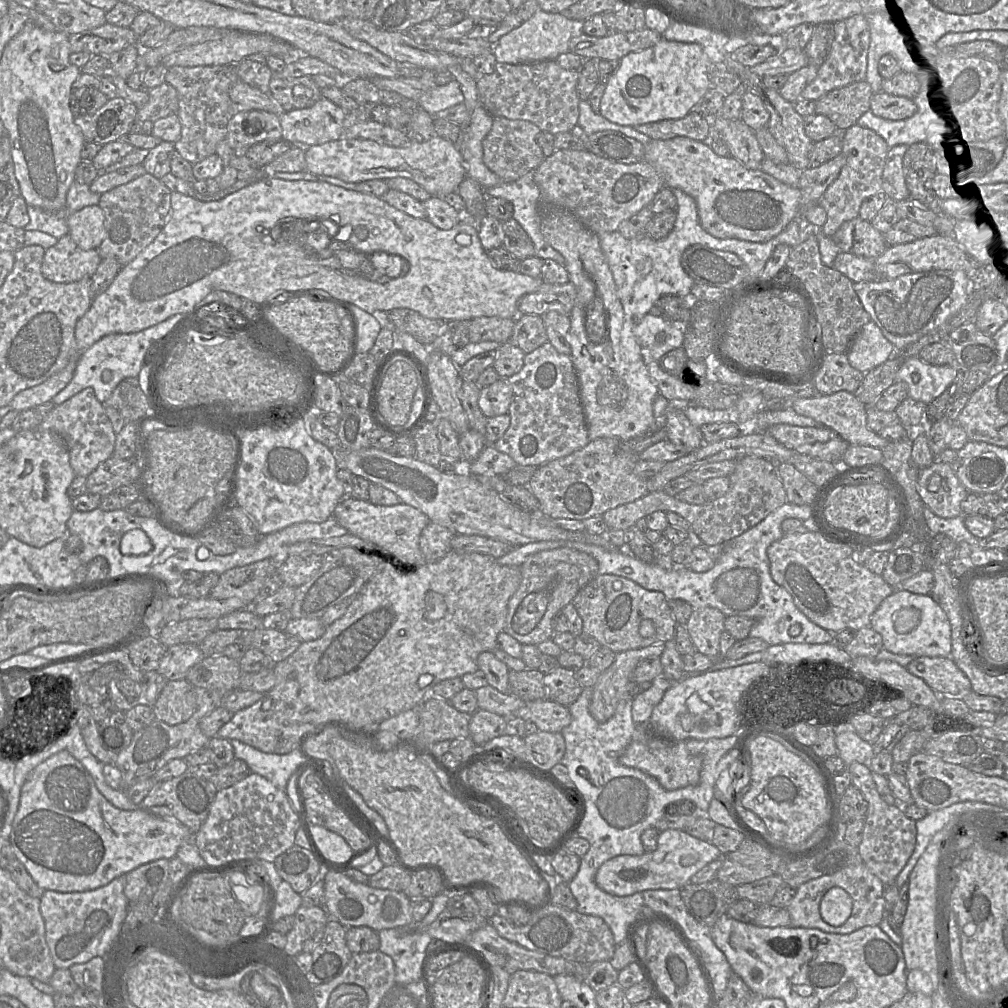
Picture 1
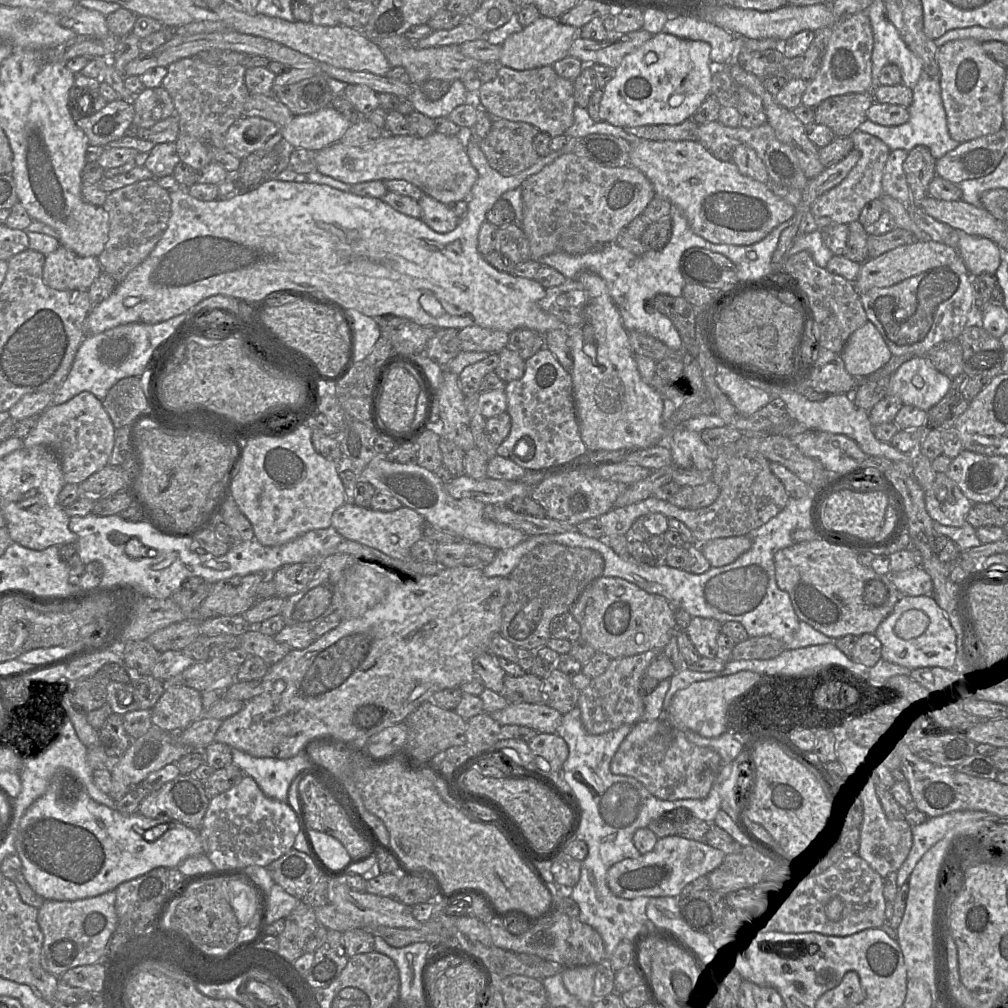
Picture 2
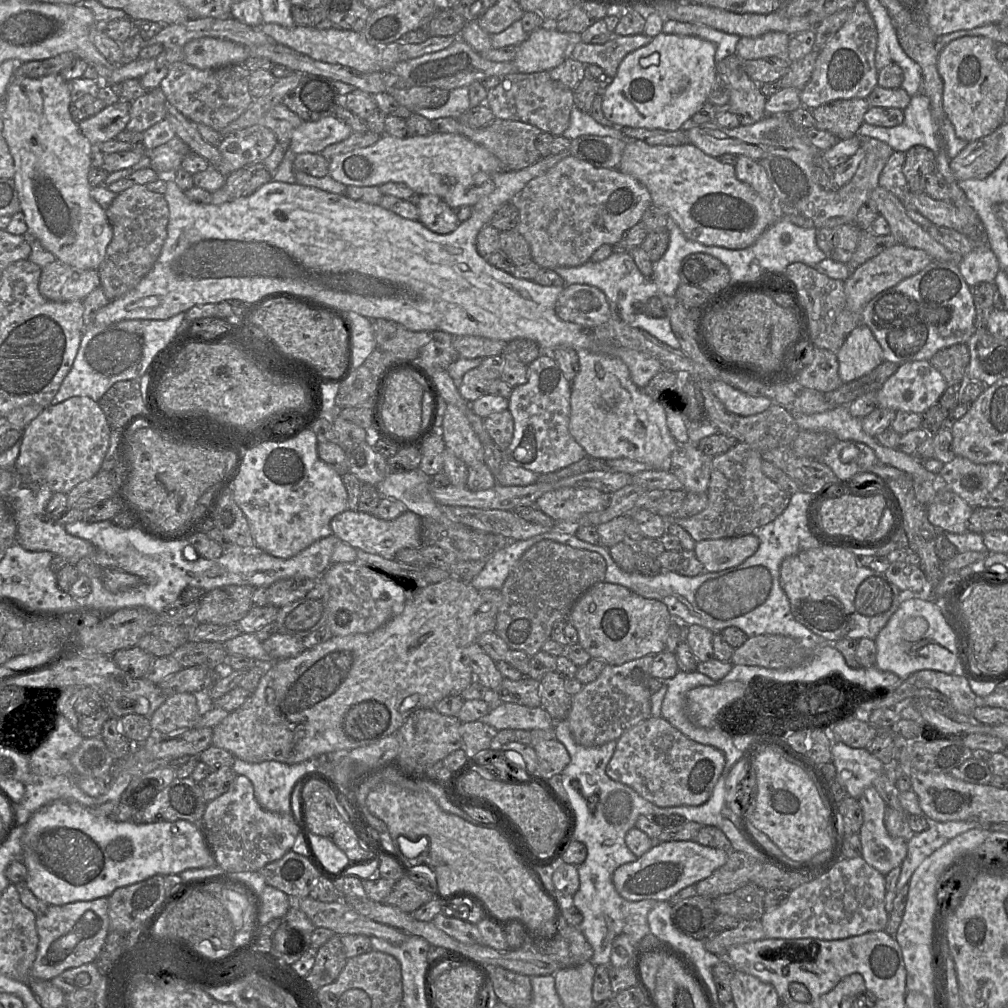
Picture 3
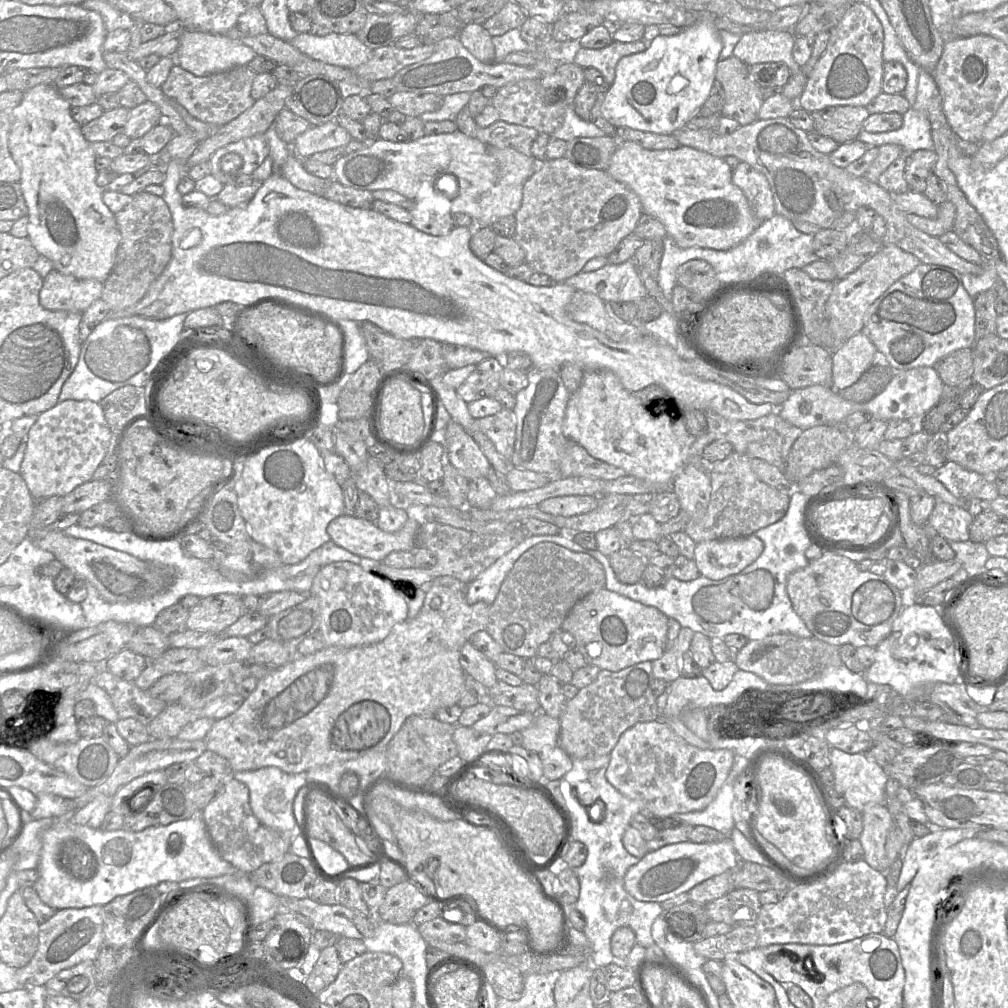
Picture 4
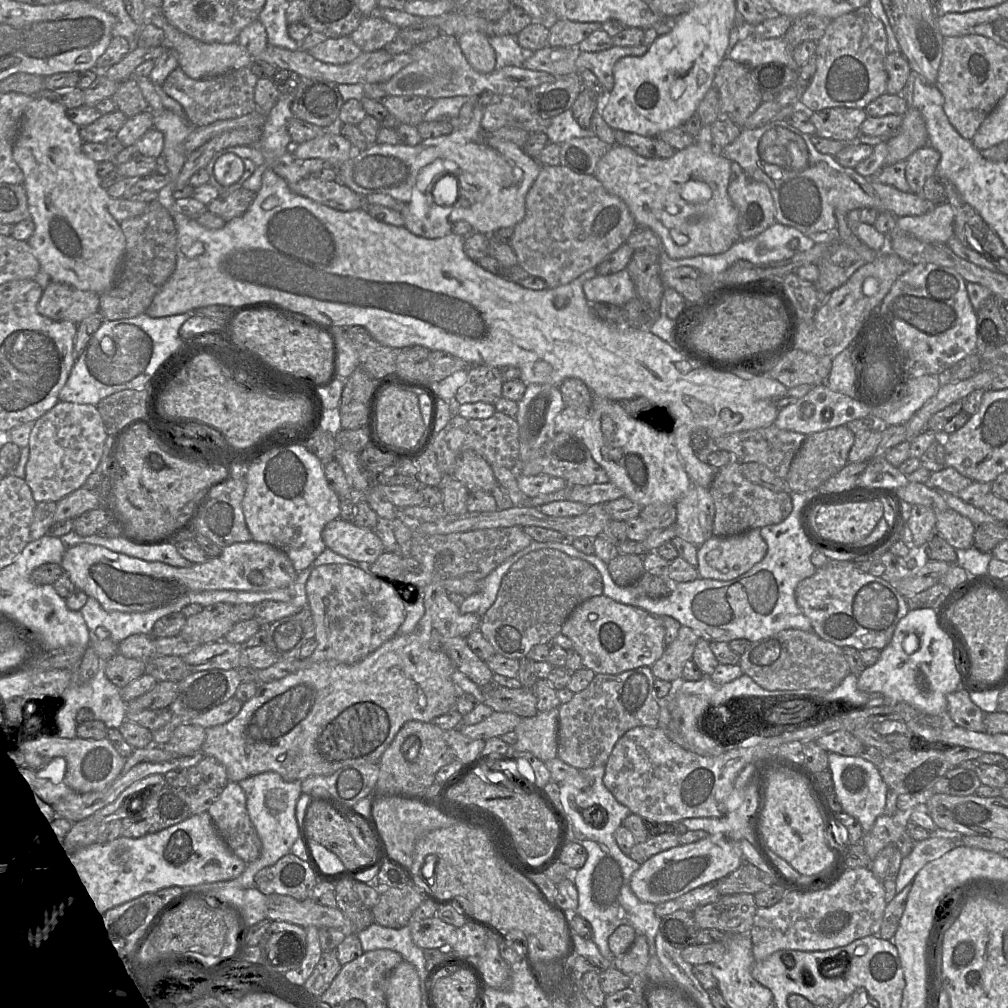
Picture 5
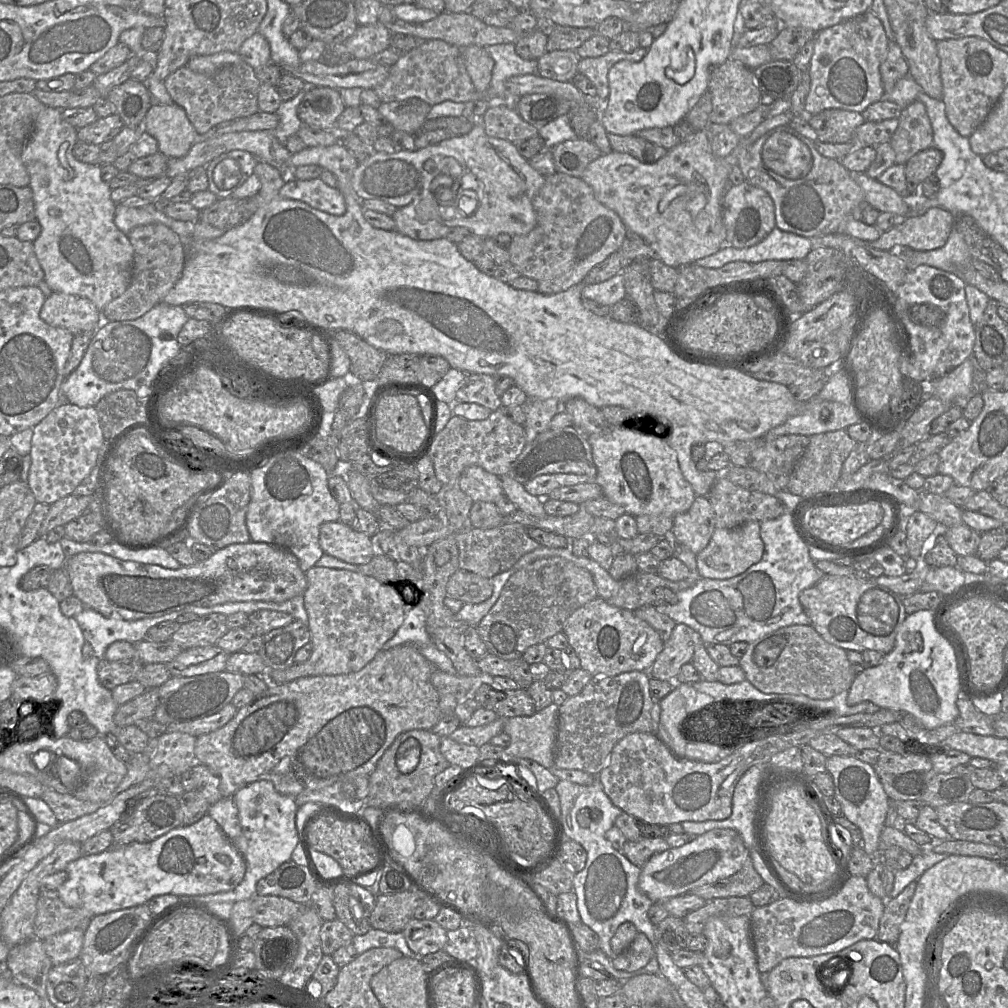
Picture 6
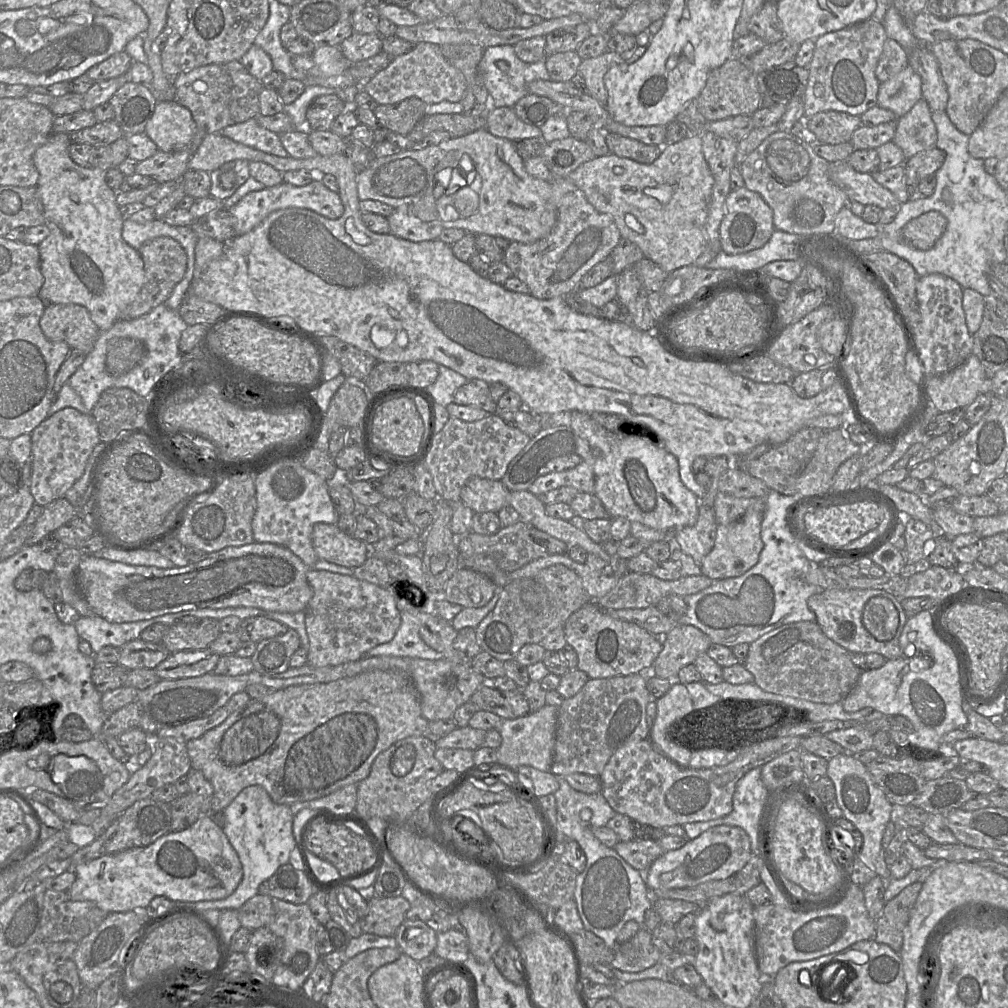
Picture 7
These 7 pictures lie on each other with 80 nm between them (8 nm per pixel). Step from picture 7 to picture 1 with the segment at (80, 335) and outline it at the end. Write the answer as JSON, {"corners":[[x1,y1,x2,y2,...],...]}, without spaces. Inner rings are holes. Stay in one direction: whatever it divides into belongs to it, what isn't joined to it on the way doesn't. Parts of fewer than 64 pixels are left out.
{"corners":[[69,234,45,250,41,271,56,283,70,283,92,277,101,262,98,249,83,250]]}

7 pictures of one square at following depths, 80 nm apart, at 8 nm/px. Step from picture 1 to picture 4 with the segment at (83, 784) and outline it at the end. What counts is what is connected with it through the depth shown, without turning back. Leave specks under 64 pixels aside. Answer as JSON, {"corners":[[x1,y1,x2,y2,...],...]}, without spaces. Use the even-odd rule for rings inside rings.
{"corners":[[202,811,201,815,168,825,150,826,139,832,130,832,122,828,105,831,76,824,69,818,56,818,55,823,43,835,37,870,38,879,33,887,40,899,56,910,104,906,117,896,156,886,162,881,180,882,191,878,213,878,239,873,219,855,213,845,202,818]]}

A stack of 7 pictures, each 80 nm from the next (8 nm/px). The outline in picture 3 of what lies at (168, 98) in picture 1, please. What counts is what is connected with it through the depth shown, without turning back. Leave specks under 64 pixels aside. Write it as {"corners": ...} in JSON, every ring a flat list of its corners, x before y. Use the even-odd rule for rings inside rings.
{"corners":[[160,88,146,91,139,98,130,102,129,121,126,130,144,132,161,121,166,115,166,97]]}

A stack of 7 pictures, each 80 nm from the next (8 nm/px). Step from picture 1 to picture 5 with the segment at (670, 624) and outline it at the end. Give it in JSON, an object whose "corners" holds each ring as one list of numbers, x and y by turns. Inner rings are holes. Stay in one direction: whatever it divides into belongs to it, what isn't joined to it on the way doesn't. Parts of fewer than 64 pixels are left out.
{"corners":[[603,594,578,605,563,624,561,632,572,641,573,649,581,656,583,667,591,669,595,674,621,674,643,666,651,668,661,658,666,647,665,629,660,616,614,601]]}

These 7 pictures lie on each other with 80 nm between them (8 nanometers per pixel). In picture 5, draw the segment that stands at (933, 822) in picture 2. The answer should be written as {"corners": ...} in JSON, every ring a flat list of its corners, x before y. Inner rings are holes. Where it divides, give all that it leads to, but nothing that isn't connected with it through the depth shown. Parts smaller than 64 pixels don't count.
{"corners":[[938,828,929,831,928,839,915,842,912,852,902,858,899,872,896,876,896,893,901,892,911,883,916,874,929,862,936,860,955,848,955,841,961,840,963,835,948,832]]}

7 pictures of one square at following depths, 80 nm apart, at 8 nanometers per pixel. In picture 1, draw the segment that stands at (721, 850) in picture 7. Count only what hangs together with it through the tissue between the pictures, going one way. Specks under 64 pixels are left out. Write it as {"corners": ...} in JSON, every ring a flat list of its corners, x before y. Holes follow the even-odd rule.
{"corners":[[668,829,659,832,657,847,653,852,645,852,639,856,619,855,605,861,596,873,595,883,603,891,619,897,646,890,681,889,694,874,721,856,712,843,697,839,679,829]]}

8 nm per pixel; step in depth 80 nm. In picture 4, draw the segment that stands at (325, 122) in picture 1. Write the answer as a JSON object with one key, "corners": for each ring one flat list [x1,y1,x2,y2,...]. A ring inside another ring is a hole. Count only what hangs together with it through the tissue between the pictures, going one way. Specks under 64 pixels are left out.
{"corners":[[336,121,311,126,297,136,294,143,300,158,309,158,312,154,338,148,349,143,349,132]]}

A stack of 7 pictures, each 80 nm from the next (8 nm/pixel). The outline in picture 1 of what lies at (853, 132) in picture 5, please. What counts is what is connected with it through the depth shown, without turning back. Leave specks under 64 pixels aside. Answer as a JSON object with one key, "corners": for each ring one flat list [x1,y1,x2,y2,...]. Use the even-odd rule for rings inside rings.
{"corners":[[866,81,834,90,816,101,816,114,829,118,840,131,858,124,863,114,871,110,874,93]]}

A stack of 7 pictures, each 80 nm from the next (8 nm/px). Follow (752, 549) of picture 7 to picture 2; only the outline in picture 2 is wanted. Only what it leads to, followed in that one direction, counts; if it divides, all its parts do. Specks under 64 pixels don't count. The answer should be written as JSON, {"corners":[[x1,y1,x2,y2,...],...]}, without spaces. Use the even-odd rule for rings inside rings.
{"corners":[[747,535,717,538,704,544,700,549,711,567,722,567,733,563,751,548,752,542]]}

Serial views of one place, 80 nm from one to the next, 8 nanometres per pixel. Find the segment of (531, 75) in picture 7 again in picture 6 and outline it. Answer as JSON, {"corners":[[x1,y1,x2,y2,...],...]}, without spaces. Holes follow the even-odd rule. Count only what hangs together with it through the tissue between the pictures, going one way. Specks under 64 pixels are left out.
{"corners":[[514,43,496,44,484,47,495,62,492,78,487,90,489,100,504,105,506,99,505,82,518,75,538,74,537,60,525,60,515,51]]}

